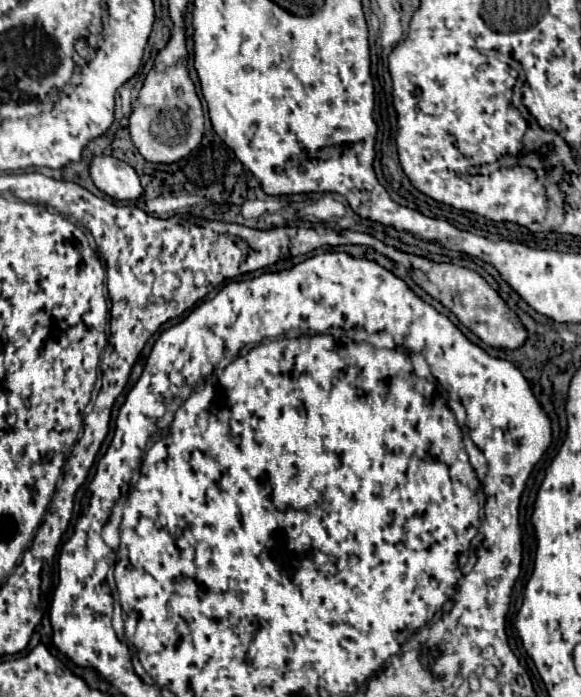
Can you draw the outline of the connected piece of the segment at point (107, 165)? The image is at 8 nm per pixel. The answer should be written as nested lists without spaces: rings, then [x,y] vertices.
[[[94,155],[88,169],[90,169],[90,177],[92,177],[94,185],[102,193],[106,193],[118,201],[138,199],[142,195],[142,185],[140,185],[136,171],[128,163],[124,163],[116,157]]]

